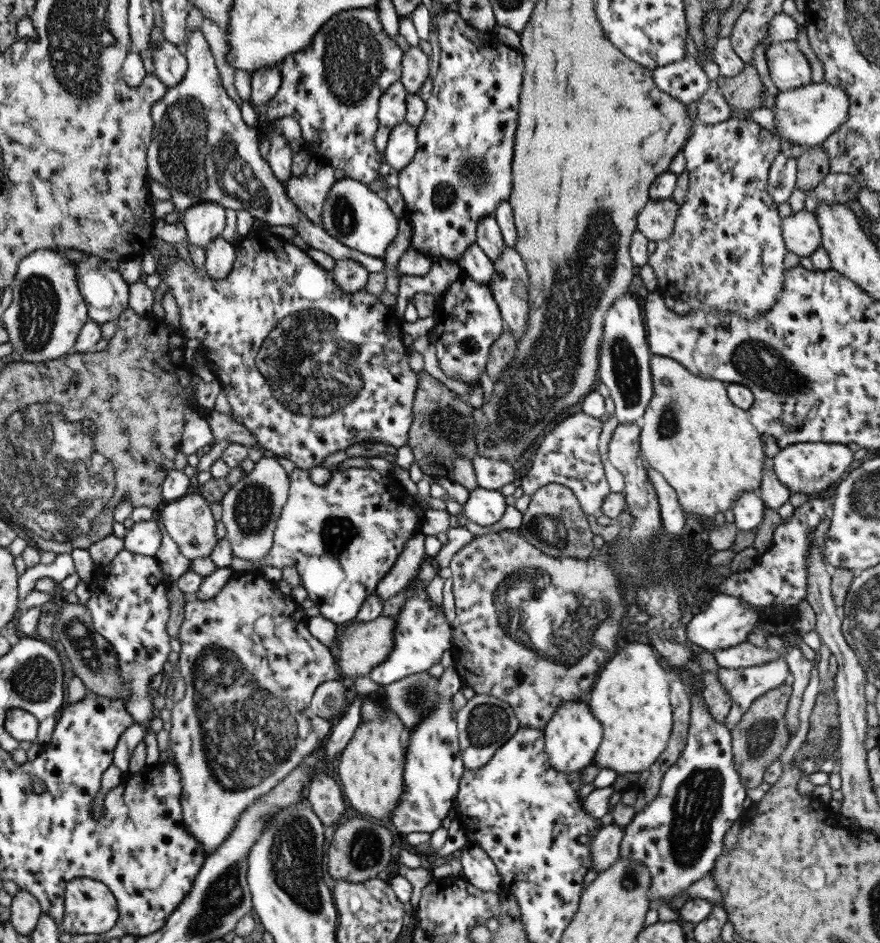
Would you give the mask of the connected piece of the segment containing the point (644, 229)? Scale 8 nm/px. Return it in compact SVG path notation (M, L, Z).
M673 198L650 199L637 216L637 229L652 242L660 243L673 232L679 206Z

